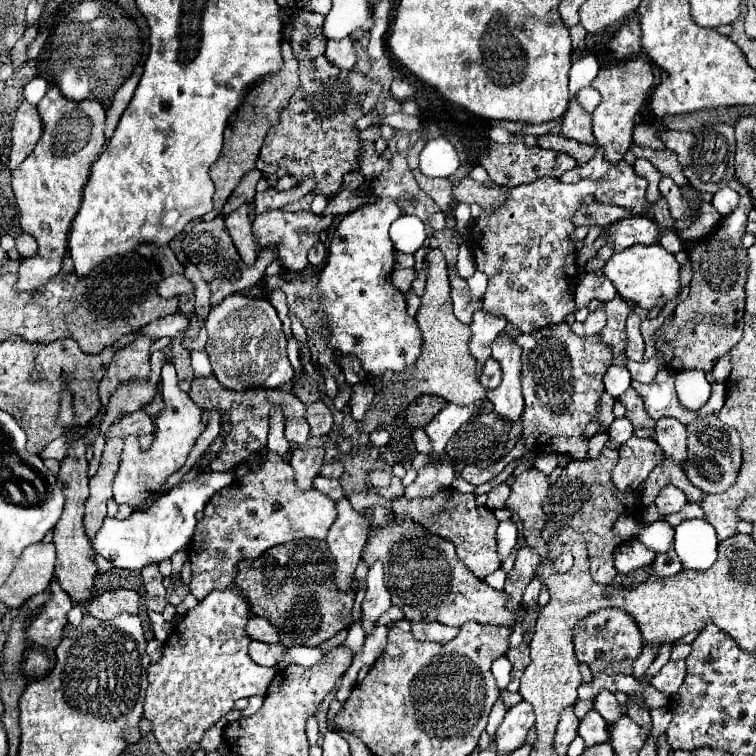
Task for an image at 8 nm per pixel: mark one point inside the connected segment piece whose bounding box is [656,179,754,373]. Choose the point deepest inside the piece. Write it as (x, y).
(708, 323)

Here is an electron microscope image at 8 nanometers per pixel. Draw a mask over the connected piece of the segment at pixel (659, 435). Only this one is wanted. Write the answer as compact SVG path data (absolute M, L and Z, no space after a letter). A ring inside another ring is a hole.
M672 417L658 419L654 439L664 449L664 453L672 457L678 465L686 461L686 427L680 421Z

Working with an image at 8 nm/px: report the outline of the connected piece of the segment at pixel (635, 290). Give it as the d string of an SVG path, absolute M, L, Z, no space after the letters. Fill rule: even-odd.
M632 245L624 251L616 251L604 267L604 275L614 283L620 297L630 303L636 303L644 309L652 309L654 305L664 305L666 301L676 299L680 293L680 265L674 255L668 253L662 245Z

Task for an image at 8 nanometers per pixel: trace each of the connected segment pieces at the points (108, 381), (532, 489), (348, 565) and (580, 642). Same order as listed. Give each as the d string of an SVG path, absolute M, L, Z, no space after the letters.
M136 337L134 343L122 347L126 351L116 351L104 379L100 381L102 409L108 405L108 399L118 383L148 377L148 373L150 373L150 345L152 345L152 339Z
M536 467L526 469L516 477L512 493L506 501L508 509L520 515L524 525L524 539L528 541L528 545L534 545L534 535L540 535L546 525L544 499L548 495L548 485L548 475L544 475Z
M348 497L336 501L336 511L338 517L328 531L326 543L338 565L334 581L340 591L348 591L352 587L352 575L368 539L368 521L352 509Z
M608 608L588 615L584 627L574 635L576 655L582 663L588 663L592 673L632 673L632 663L642 651L642 635L634 619L622 609Z

